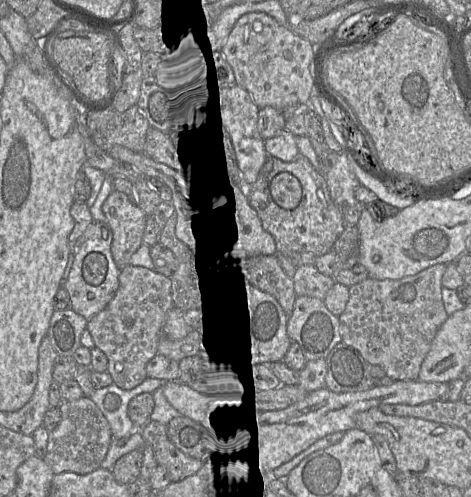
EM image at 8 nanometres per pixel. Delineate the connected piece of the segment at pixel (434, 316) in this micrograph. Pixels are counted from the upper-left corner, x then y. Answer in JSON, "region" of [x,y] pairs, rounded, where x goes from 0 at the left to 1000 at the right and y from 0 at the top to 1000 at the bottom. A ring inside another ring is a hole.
{"region":[[[924,531],[851,561],[781,559],[743,575],[735,620],[718,638],[726,690],[756,702],[783,732],[807,736],[837,767],[887,765],[915,688],[953,636],[936,594],[947,535]]]}

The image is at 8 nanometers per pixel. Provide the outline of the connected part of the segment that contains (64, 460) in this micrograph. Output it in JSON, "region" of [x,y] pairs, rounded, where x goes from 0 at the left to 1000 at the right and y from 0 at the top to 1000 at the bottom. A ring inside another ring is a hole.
{"region":[[[183,797],[166,805],[138,805],[125,819],[130,847],[104,869],[102,893],[91,924],[115,954],[157,950],[187,954],[214,942],[231,905],[236,859],[206,815]]]}

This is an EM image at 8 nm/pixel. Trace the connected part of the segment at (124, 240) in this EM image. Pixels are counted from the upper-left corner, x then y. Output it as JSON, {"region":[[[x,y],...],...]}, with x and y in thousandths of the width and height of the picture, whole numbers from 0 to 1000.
{"region":[[[240,382],[217,412],[227,449],[238,463],[236,505],[257,541],[304,491],[314,433],[265,388]]]}

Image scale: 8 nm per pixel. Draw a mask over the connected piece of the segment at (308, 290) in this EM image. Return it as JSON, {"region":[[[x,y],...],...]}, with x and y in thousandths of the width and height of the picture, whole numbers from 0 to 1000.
{"region":[[[669,533],[628,537],[620,561],[628,596],[656,596],[679,604],[688,604],[696,586],[713,569],[705,557],[677,547]]]}

